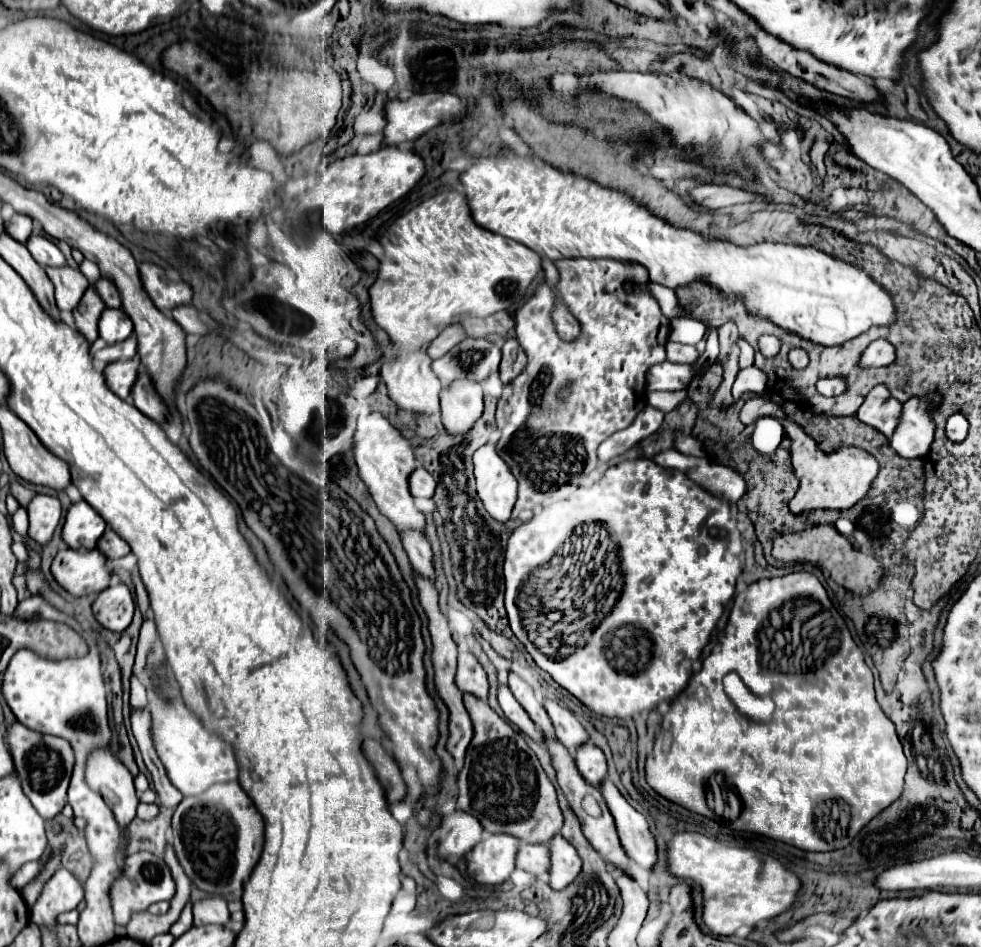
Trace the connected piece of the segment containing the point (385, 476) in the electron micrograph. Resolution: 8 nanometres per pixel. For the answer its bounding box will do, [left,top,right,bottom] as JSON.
[354,412,424,533]

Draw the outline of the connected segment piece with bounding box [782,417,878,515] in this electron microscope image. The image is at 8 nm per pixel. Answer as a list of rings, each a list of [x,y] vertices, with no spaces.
[[[784,417],[782,425],[792,439],[792,465],[800,481],[798,493],[790,501],[792,513],[800,515],[814,509],[850,509],[868,493],[870,483],[878,475],[878,461],[868,451],[858,447],[842,447],[834,453],[824,453],[818,449],[814,439],[804,435],[802,427],[798,427],[792,419]]]

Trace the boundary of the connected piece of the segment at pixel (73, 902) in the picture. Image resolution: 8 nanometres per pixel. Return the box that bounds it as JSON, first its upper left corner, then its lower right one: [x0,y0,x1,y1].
[30,867,84,927]

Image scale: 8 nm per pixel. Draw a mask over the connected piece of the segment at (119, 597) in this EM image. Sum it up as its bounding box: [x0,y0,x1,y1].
[92,585,134,631]

